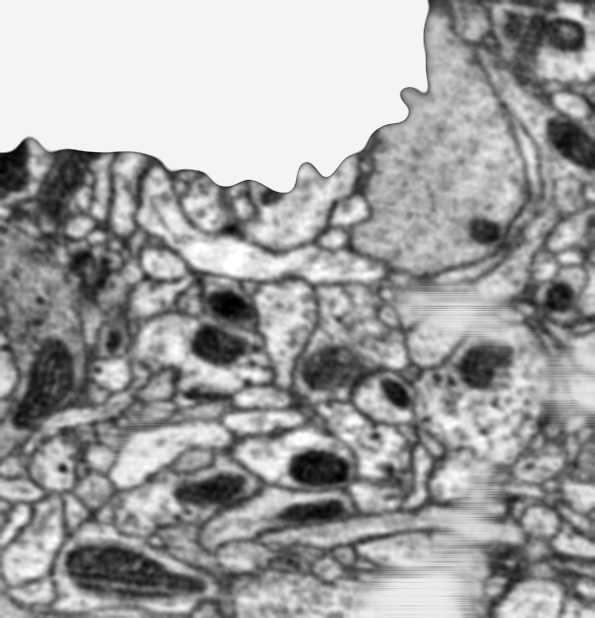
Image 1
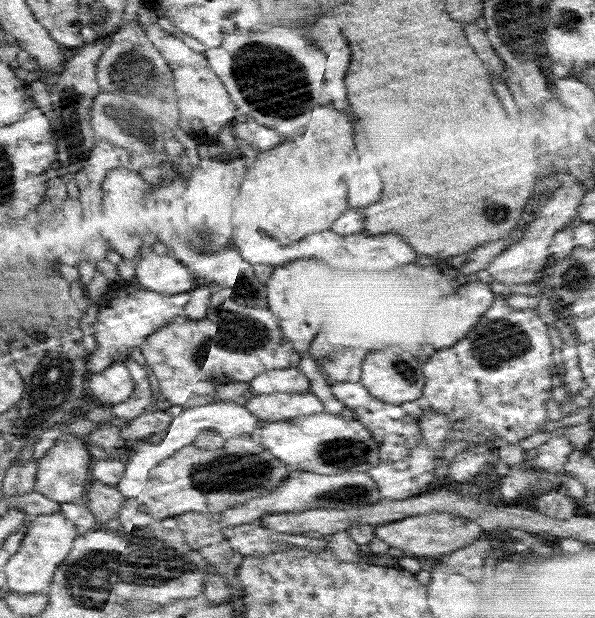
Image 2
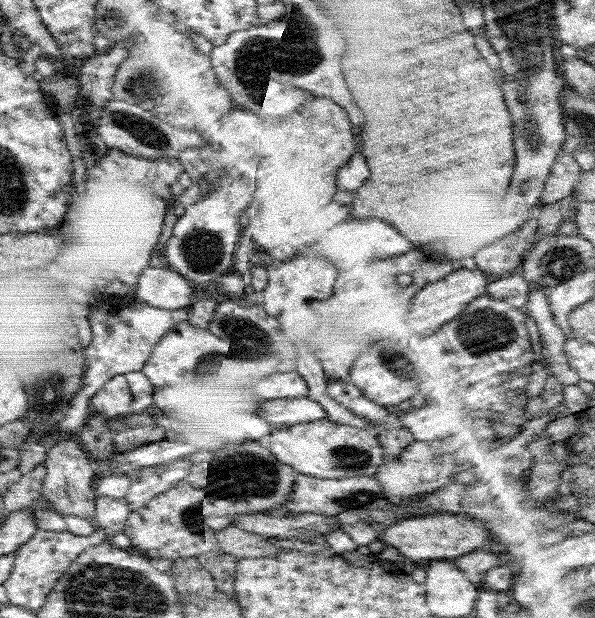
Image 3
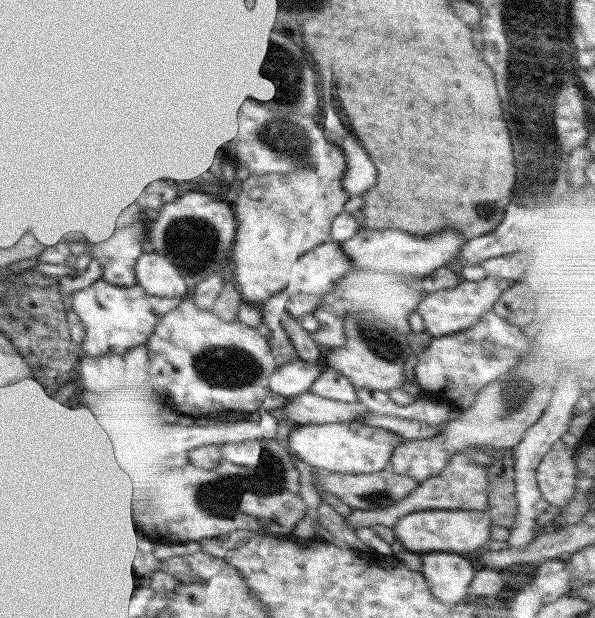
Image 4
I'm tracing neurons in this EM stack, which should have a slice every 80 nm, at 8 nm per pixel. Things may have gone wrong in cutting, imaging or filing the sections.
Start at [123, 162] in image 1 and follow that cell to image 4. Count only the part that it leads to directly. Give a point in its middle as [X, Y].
[117, 252]

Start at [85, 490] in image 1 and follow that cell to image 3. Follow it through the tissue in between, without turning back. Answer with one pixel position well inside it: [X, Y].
[110, 515]

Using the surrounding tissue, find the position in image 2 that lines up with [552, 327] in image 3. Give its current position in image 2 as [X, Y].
[567, 338]

